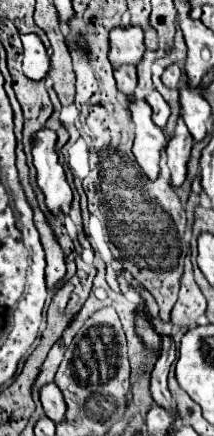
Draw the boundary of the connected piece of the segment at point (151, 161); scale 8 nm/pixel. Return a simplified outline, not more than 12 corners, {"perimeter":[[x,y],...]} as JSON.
{"perimeter":[[130,99],[136,123],[132,153],[150,181],[160,175],[168,139],[144,99]]}

